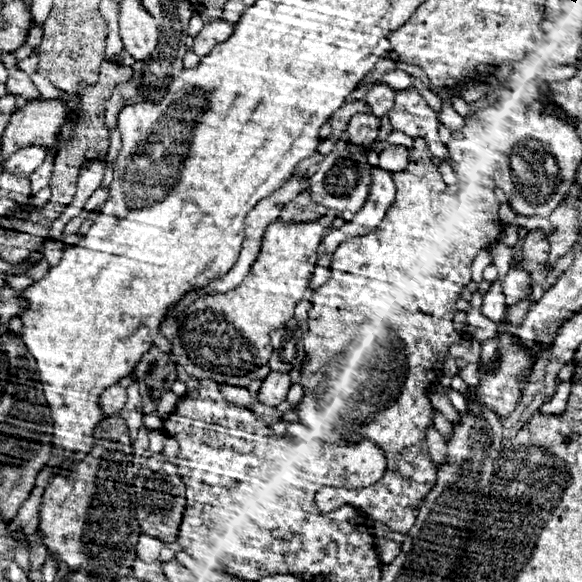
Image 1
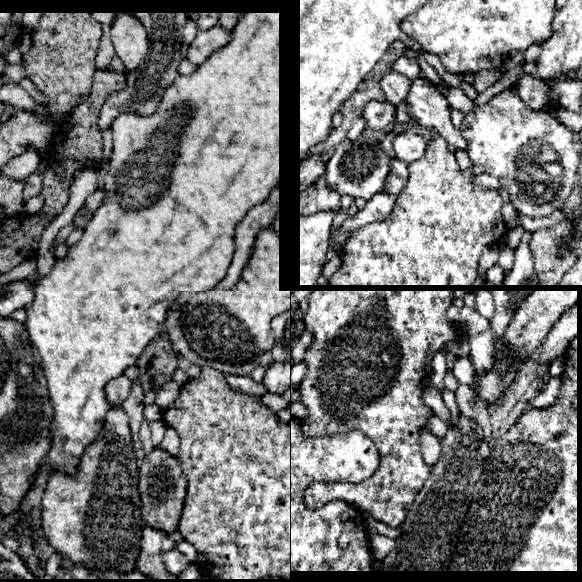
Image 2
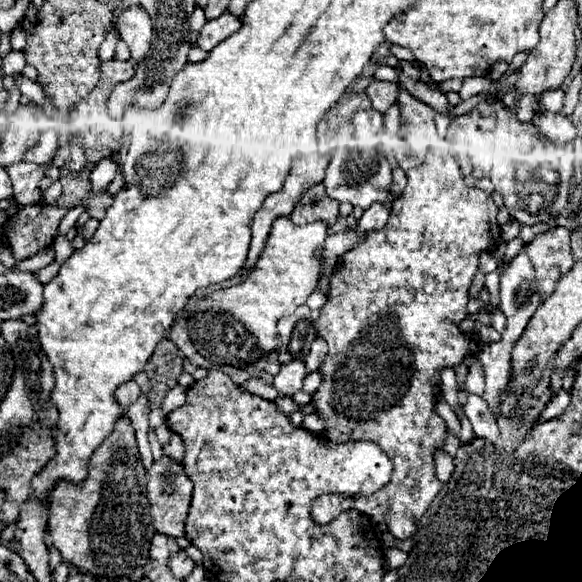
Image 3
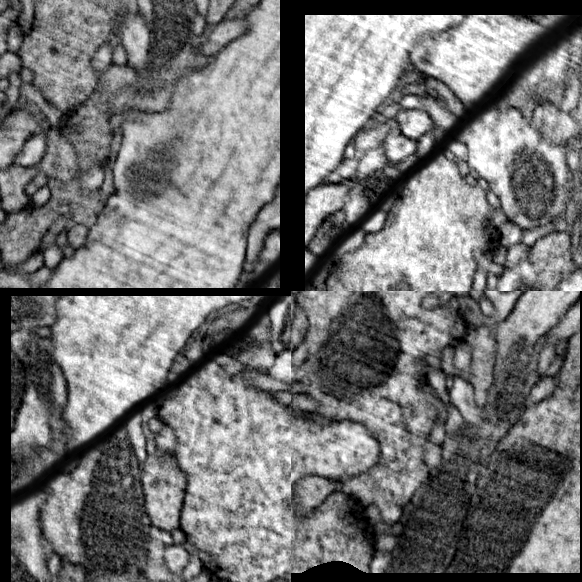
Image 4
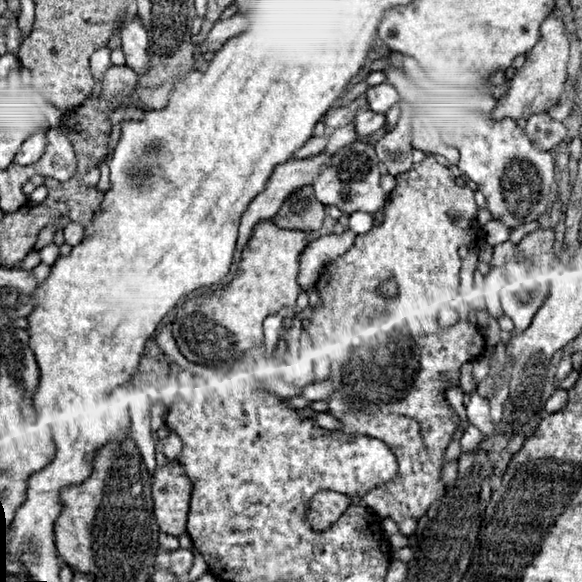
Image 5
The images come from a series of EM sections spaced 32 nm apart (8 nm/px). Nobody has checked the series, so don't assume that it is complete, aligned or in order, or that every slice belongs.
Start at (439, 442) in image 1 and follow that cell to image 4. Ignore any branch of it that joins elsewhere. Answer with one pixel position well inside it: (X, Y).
(434, 451)

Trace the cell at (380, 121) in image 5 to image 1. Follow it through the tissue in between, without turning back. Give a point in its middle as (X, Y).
(363, 129)

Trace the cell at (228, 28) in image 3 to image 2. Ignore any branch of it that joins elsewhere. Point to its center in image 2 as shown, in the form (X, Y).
(211, 41)

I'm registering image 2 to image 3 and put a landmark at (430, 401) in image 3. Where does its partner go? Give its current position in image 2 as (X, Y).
(419, 389)

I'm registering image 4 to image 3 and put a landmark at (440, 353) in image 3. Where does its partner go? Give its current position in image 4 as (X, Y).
(424, 334)

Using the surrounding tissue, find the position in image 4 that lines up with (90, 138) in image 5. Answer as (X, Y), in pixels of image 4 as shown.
(93, 140)

